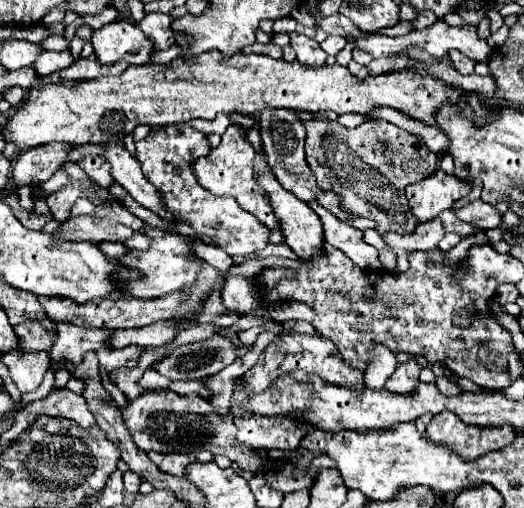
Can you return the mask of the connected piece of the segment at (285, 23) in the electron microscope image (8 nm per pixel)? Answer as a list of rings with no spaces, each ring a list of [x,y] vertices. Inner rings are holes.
[[[284,17],[284,19],[276,19],[274,21],[274,27],[272,27],[272,35],[278,35],[278,33],[292,33],[296,29],[296,21],[292,17]]]

